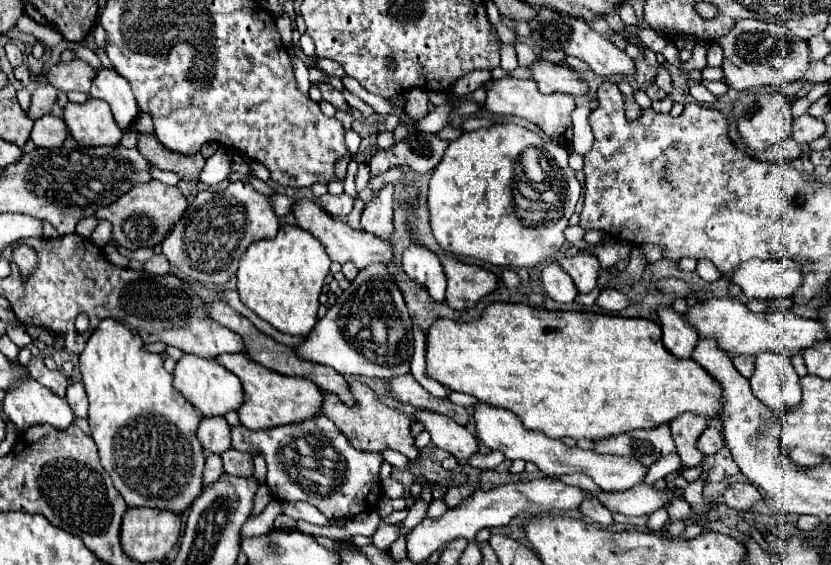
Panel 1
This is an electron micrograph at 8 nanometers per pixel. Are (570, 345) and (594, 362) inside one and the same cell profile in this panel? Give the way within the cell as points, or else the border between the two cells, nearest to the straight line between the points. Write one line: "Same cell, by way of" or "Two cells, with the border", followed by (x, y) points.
Same cell, by way of (589, 347)

